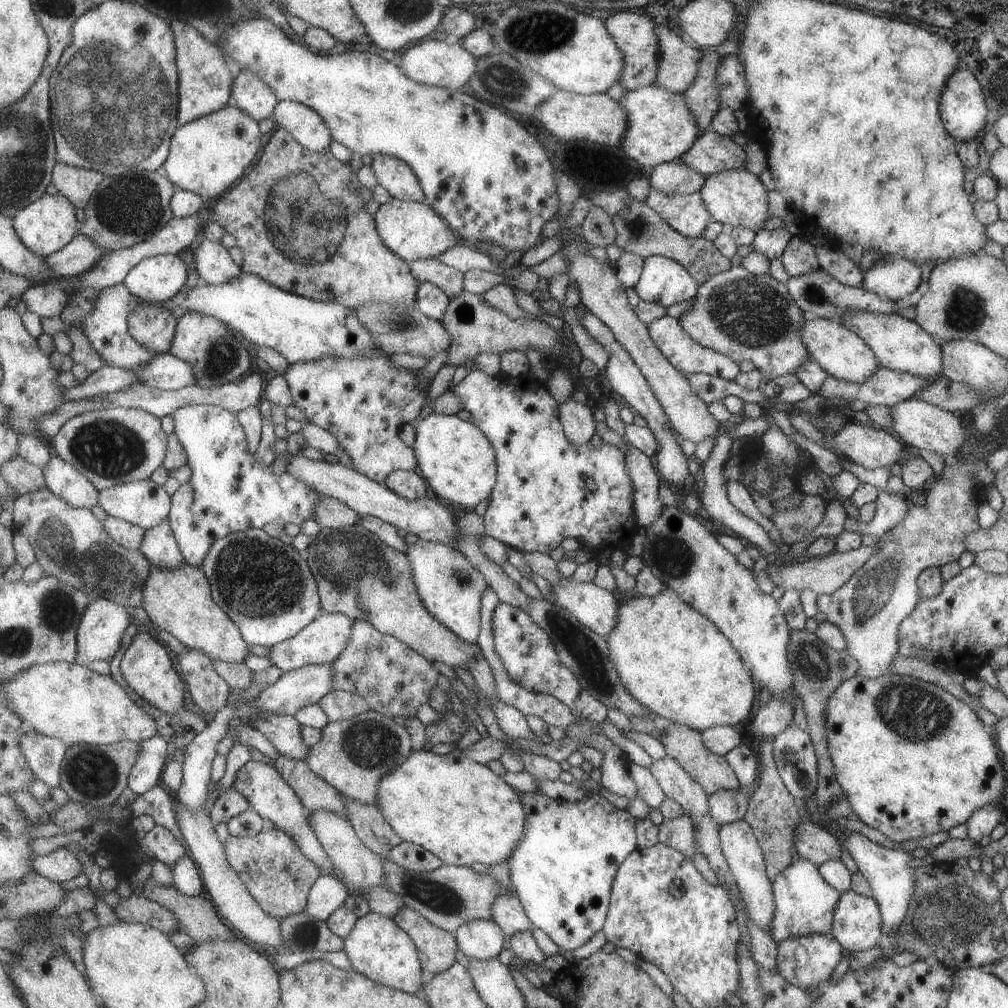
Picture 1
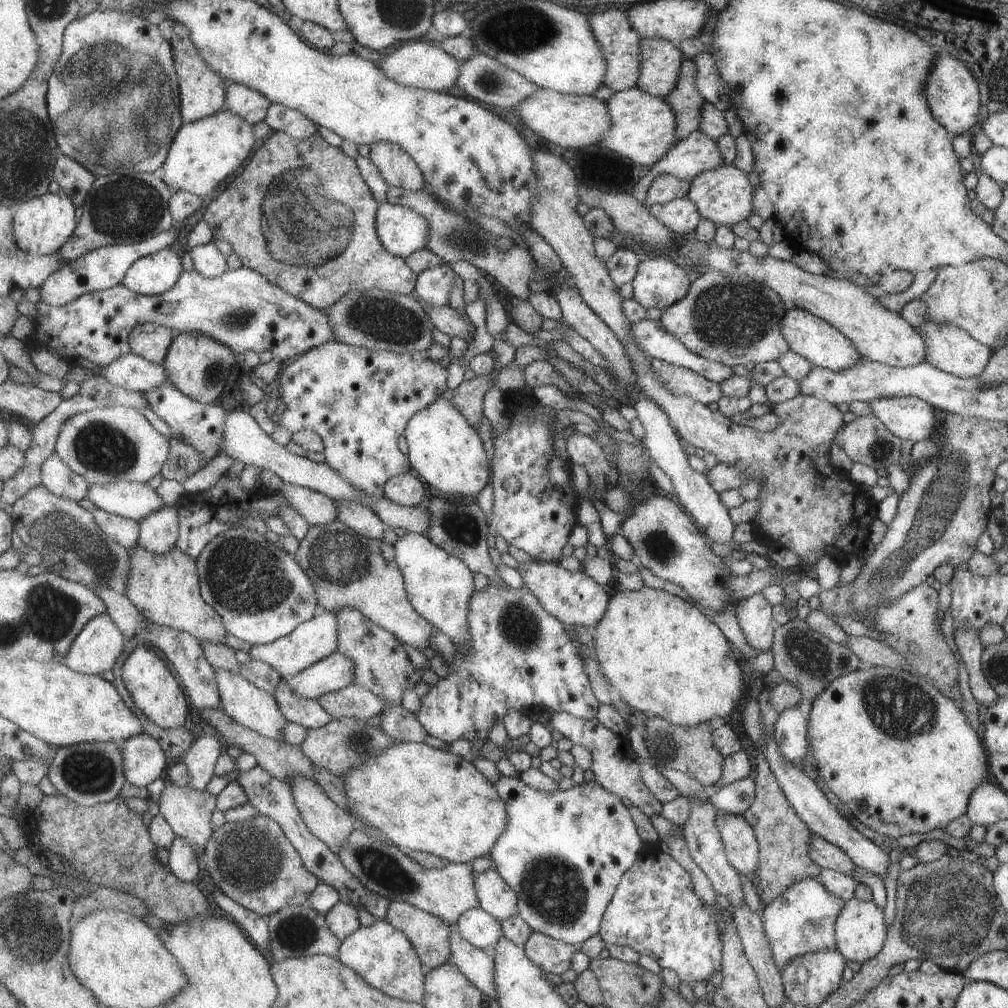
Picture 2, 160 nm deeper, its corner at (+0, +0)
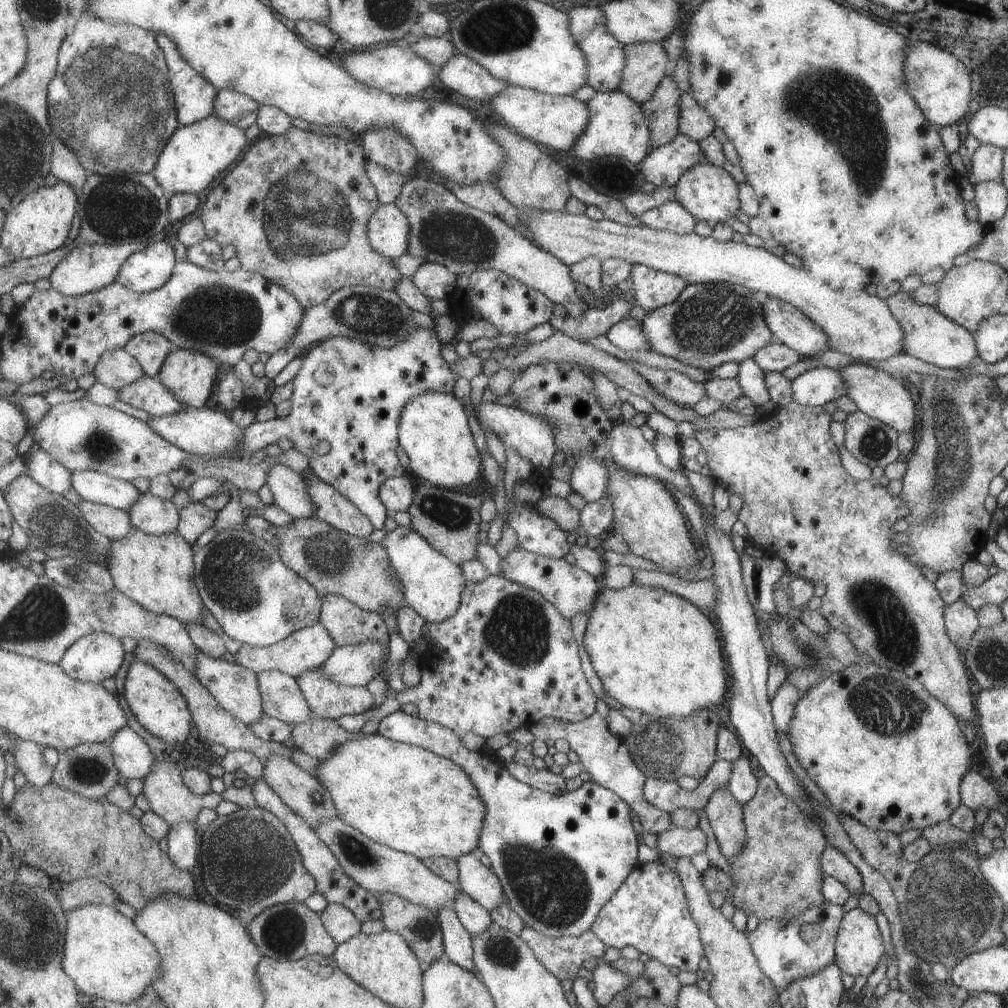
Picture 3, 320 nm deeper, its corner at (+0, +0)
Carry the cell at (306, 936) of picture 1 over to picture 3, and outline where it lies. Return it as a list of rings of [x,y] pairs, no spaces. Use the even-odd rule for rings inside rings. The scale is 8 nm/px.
[[[300,902],[281,903],[269,907],[254,917],[247,928],[262,954],[279,962],[301,960],[317,953],[333,957],[339,945],[324,925],[322,916]]]

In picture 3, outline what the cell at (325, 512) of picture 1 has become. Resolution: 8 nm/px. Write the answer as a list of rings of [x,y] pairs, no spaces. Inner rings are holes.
[[[277,463],[270,470],[268,486],[274,496],[275,504],[279,505],[285,512],[291,513],[295,519],[314,516],[314,510],[317,509],[317,507],[311,502],[306,480],[302,473],[295,472],[293,468],[285,464]]]

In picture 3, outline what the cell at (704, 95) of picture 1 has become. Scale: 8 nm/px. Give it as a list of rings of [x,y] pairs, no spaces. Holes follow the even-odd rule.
[[[665,74],[658,82],[651,98],[639,105],[649,127],[648,148],[671,142],[678,133],[678,100],[681,92],[675,88],[673,78]]]

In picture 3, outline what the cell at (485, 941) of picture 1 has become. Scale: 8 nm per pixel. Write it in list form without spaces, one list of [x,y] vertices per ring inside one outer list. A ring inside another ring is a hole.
[[[463,890],[455,899],[454,909],[473,936],[485,932],[494,922],[490,910]]]

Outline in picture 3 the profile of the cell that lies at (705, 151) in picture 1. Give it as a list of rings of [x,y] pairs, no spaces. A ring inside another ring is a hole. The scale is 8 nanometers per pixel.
[[[678,132],[671,142],[648,150],[637,165],[644,180],[653,186],[674,187],[685,170],[702,161],[698,142]]]

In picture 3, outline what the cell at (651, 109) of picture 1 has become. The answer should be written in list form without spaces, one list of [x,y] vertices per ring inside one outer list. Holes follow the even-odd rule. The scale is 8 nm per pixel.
[[[617,89],[606,93],[596,92],[585,104],[590,112],[589,124],[578,140],[571,145],[570,154],[580,161],[616,156],[636,165],[641,162],[649,150],[649,127],[639,105]]]

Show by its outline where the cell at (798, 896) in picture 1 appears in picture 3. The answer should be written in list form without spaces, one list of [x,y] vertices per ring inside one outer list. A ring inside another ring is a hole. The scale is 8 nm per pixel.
[[[827,901],[805,909],[790,921],[767,919],[750,932],[745,933],[752,953],[755,955],[759,970],[769,978],[778,991],[797,979],[817,974],[824,966],[834,962],[834,940],[837,934],[839,921],[843,916],[841,907]],[[802,924],[817,924],[820,928],[816,940],[805,942],[799,937],[799,928]]]

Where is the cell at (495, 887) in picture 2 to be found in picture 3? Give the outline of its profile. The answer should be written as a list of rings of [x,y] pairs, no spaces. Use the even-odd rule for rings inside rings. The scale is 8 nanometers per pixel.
[[[467,853],[458,858],[460,868],[460,886],[461,890],[469,893],[476,901],[479,901],[490,912],[503,901],[507,900],[502,887],[501,879],[495,874],[492,867],[487,868],[479,859],[479,853]]]

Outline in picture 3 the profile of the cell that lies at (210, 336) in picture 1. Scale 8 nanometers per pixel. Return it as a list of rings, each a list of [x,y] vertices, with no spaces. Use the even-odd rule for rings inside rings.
[[[179,349],[173,351],[162,366],[159,378],[163,384],[187,407],[201,408],[207,404],[207,400],[213,394],[213,380],[219,372],[221,363],[209,355],[191,349]]]

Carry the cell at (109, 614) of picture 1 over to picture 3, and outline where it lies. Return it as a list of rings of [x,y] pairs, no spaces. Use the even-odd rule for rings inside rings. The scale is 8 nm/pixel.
[[[91,633],[66,650],[60,665],[75,680],[101,683],[107,678],[115,678],[125,657],[120,638],[109,633]]]

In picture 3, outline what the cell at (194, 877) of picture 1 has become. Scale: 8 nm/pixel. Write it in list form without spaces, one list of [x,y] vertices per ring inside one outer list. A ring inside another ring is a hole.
[[[191,821],[170,827],[169,834],[166,836],[168,842],[168,854],[171,860],[183,870],[191,872],[197,866],[200,858],[201,846],[199,846],[199,832]]]

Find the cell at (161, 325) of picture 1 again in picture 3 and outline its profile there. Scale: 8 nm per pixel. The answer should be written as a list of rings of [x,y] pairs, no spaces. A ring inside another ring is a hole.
[[[146,332],[135,335],[126,349],[138,358],[146,375],[159,377],[167,357],[177,349],[164,334]]]

